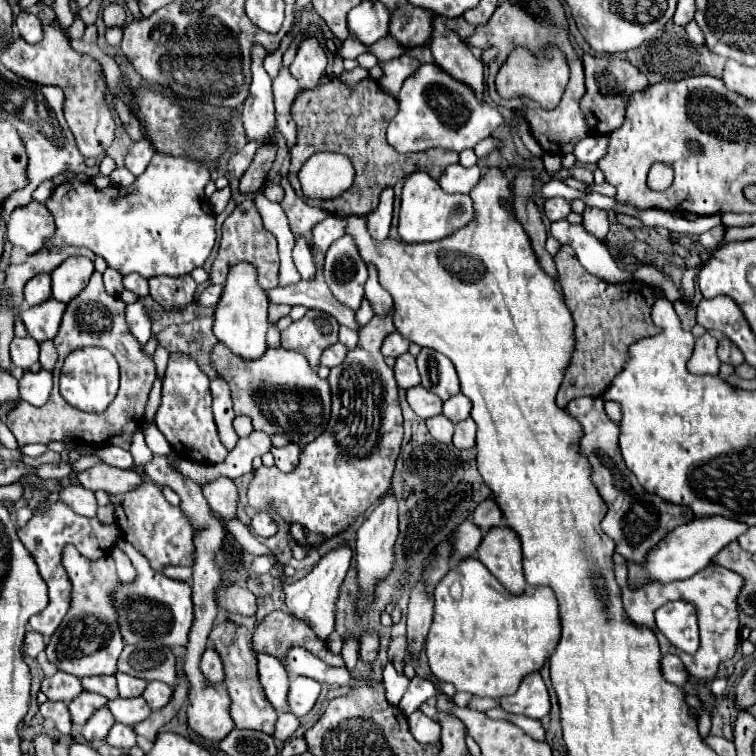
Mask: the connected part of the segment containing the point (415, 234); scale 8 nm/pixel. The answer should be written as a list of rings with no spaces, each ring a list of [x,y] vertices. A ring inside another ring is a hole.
[[[416,171],[412,173],[402,187],[402,207],[400,207],[400,225],[398,233],[404,243],[426,243],[426,241],[440,241],[450,237],[454,231],[466,227],[474,221],[474,203],[470,195],[450,195],[444,193],[428,173]]]

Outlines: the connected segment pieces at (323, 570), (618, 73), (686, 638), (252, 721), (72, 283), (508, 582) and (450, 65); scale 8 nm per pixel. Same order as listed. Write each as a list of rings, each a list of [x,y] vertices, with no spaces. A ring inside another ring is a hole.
[[[340,541],[338,547],[334,547],[332,551],[328,551],[320,563],[300,581],[292,583],[292,585],[284,585],[284,591],[286,591],[286,605],[288,605],[288,611],[304,621],[308,627],[312,627],[312,631],[322,639],[326,641],[330,637],[330,633],[334,631],[334,603],[336,603],[336,597],[338,597],[338,587],[350,567],[350,559],[352,559],[352,549],[346,541]]]
[[[584,55],[582,63],[584,63],[584,75],[586,75],[586,93],[580,99],[580,109],[586,111],[584,115],[586,115],[586,121],[590,121],[592,133],[608,135],[622,125],[628,95],[644,89],[648,85],[648,79],[630,61],[618,59],[618,57]]]
[[[670,601],[656,611],[656,625],[678,649],[694,655],[700,647],[696,607],[688,601]]]
[[[218,619],[218,623],[210,633],[210,641],[224,661],[224,673],[226,673],[224,683],[232,699],[230,717],[236,723],[236,729],[254,729],[274,735],[274,723],[278,715],[276,709],[270,705],[270,701],[264,697],[264,691],[260,689],[260,681],[256,673],[256,653],[252,649],[252,631],[240,629],[226,619]]]
[[[68,257],[58,269],[52,271],[52,295],[68,303],[72,301],[88,283],[94,273],[94,263],[86,257]]]
[[[492,527],[478,547],[478,559],[510,593],[528,589],[522,575],[520,537],[510,527]]]
[[[436,15],[434,17],[434,33],[430,39],[434,63],[442,67],[450,77],[468,85],[478,99],[484,97],[484,65],[480,59],[472,55],[468,45],[450,31],[444,21]]]

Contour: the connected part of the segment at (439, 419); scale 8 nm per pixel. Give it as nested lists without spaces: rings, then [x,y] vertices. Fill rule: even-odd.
[[[436,415],[436,417],[430,417],[426,419],[426,425],[428,425],[428,431],[432,433],[432,437],[440,443],[450,443],[452,441],[452,433],[454,433],[454,425],[452,421],[448,421],[448,417],[444,415]]]

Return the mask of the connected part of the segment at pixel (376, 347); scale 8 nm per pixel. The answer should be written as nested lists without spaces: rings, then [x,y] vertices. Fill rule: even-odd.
[[[394,309],[386,315],[374,315],[368,325],[360,327],[358,345],[352,351],[348,351],[344,363],[330,369],[328,383],[332,389],[332,415],[326,431],[316,441],[312,441],[302,449],[300,465],[290,473],[282,473],[278,467],[256,469],[256,475],[248,487],[248,503],[256,511],[270,509],[272,513],[280,515],[284,521],[300,523],[310,533],[318,533],[328,541],[338,533],[342,533],[344,529],[348,529],[388,491],[404,433],[402,411],[398,403],[398,385],[392,369],[384,363],[384,357],[380,353],[382,341],[392,331],[396,331],[392,319],[394,319]]]

